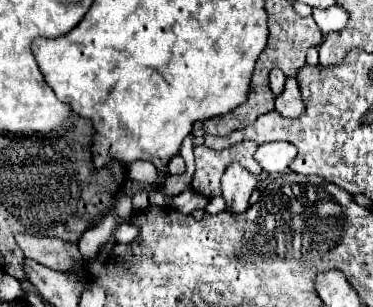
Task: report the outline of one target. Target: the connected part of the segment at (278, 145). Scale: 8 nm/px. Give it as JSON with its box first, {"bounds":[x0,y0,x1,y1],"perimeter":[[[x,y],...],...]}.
{"bounds":[255,142,297,174],"perimeter":[[[267,142],[261,144],[255,152],[255,160],[269,174],[283,174],[289,168],[289,162],[295,158],[297,148],[291,142]]]}

